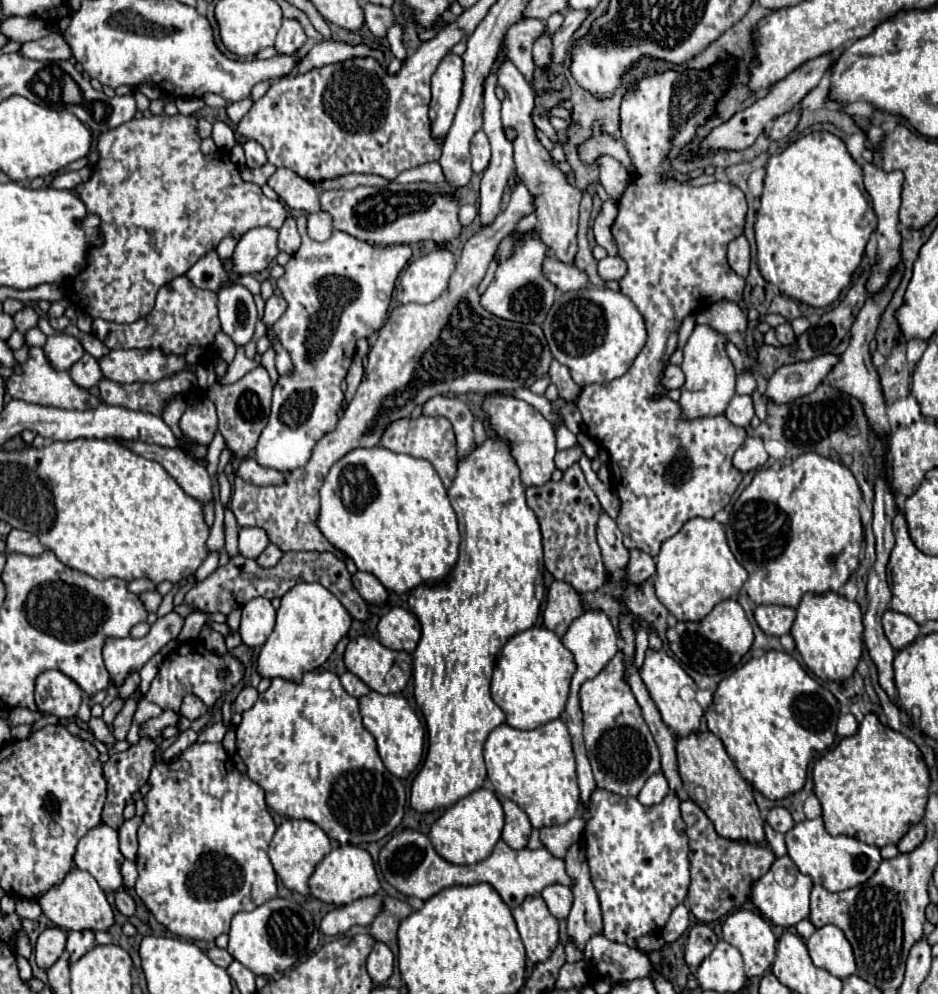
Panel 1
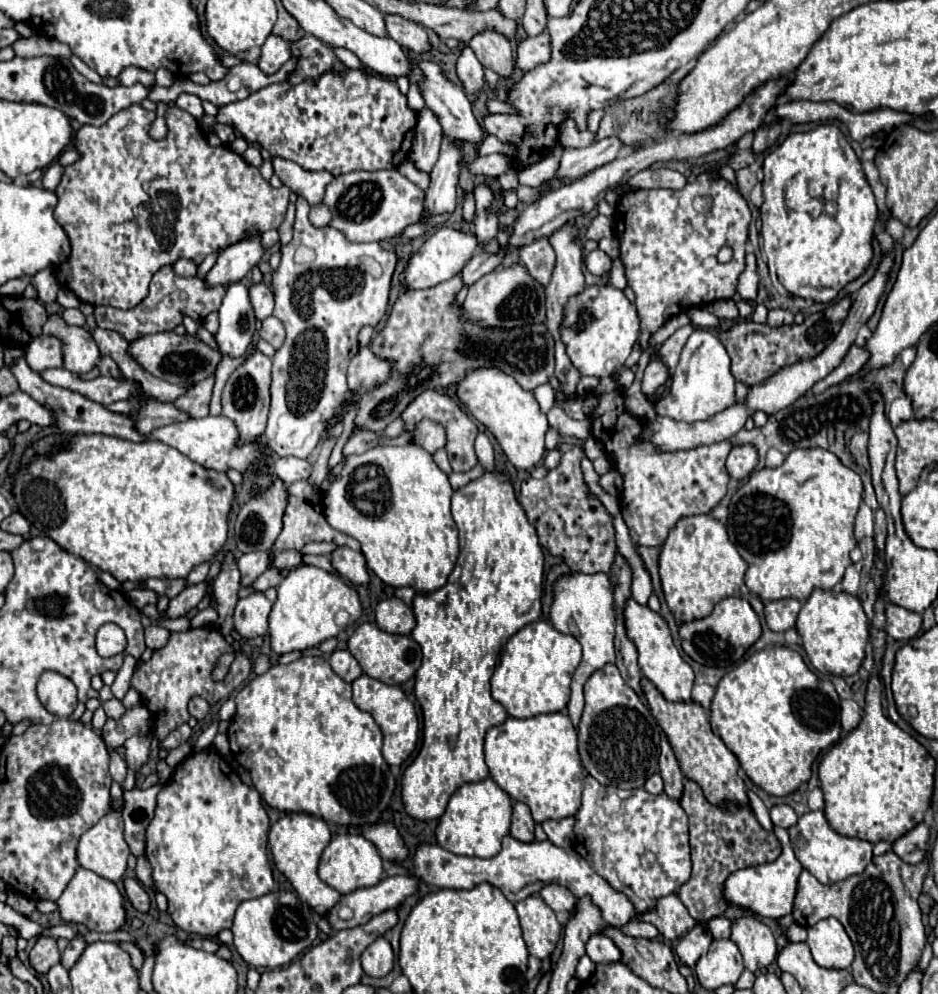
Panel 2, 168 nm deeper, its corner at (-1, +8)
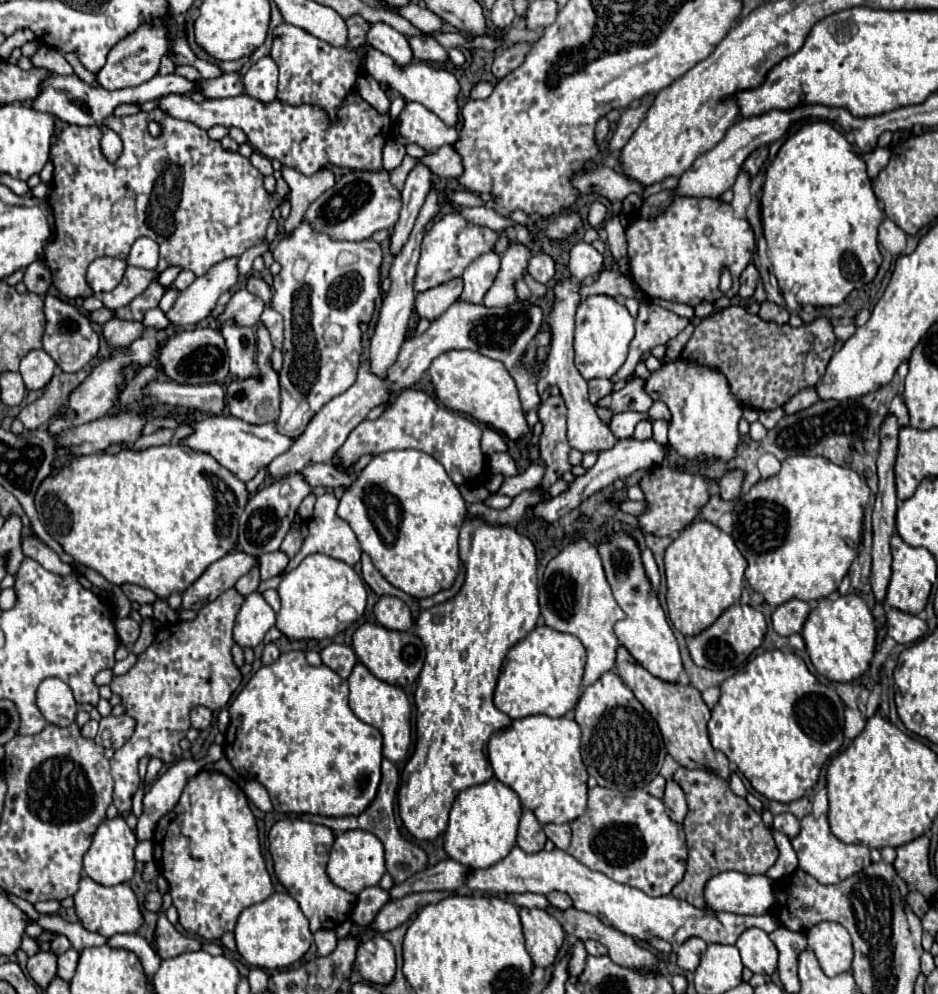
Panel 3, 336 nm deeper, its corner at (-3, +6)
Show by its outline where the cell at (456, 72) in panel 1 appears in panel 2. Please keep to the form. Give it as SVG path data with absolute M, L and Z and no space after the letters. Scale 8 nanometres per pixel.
M423 109L419 123L415 127L415 139L409 151L415 167L423 173L429 173L439 157L441 147L441 127L437 127L437 119L429 115L429 109Z

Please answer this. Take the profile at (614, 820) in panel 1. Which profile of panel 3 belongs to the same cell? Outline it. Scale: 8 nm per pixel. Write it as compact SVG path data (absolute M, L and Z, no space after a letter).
M603 787L589 789L589 807L581 817L577 817L571 823L571 829L573 829L573 839L567 853L571 853L589 869L601 871L617 883L631 885L651 897L661 897L661 895L669 895L671 889L685 877L687 845L685 845L683 825L671 821L671 817L667 817L663 801L651 797L645 789L633 789L631 793L619 793Z

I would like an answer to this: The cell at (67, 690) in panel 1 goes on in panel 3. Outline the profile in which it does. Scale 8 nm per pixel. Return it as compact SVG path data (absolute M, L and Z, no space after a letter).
M57 677L41 681L37 689L37 707L49 723L59 727L71 725L77 715L77 703L71 693L71 687Z

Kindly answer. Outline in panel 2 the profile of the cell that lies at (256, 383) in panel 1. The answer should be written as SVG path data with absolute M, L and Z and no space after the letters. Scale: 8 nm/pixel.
M255 351L245 359L243 365L239 365L231 373L223 389L223 415L237 423L243 443L265 431L269 415L269 383L271 383L271 359L261 351Z

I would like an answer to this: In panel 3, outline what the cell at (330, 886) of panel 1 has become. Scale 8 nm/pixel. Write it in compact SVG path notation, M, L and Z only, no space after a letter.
M355 829L355 831L339 833L335 837L335 843L333 843L331 855L329 855L329 863L327 863L327 875L333 881L333 885L337 885L353 895L359 895L365 887L379 885L383 873L385 873L383 845L375 835Z

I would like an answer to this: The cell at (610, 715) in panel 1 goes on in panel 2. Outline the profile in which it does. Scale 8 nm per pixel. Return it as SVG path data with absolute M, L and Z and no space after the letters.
M615 665L595 671L585 683L585 709L579 721L579 755L583 767L601 785L637 789L657 773L661 727L641 697L625 683Z

